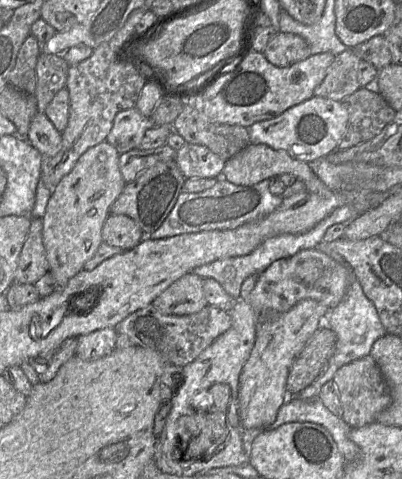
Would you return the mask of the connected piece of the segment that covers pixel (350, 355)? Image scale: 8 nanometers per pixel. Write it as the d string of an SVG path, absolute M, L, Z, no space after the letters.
M351 273L351 281L348 285L344 297L334 308L329 310L329 312L326 315L325 325L335 332L337 339L335 344L335 350L331 358L329 359L327 366L325 367L323 372L319 375L319 377L311 384L316 389L320 389L322 385L332 380L335 372L341 366L350 363L354 360L370 355L372 346L375 343L375 341L386 334L386 330L379 319L379 315L377 313L374 304L363 293L361 285L356 279L353 278L352 273Z

